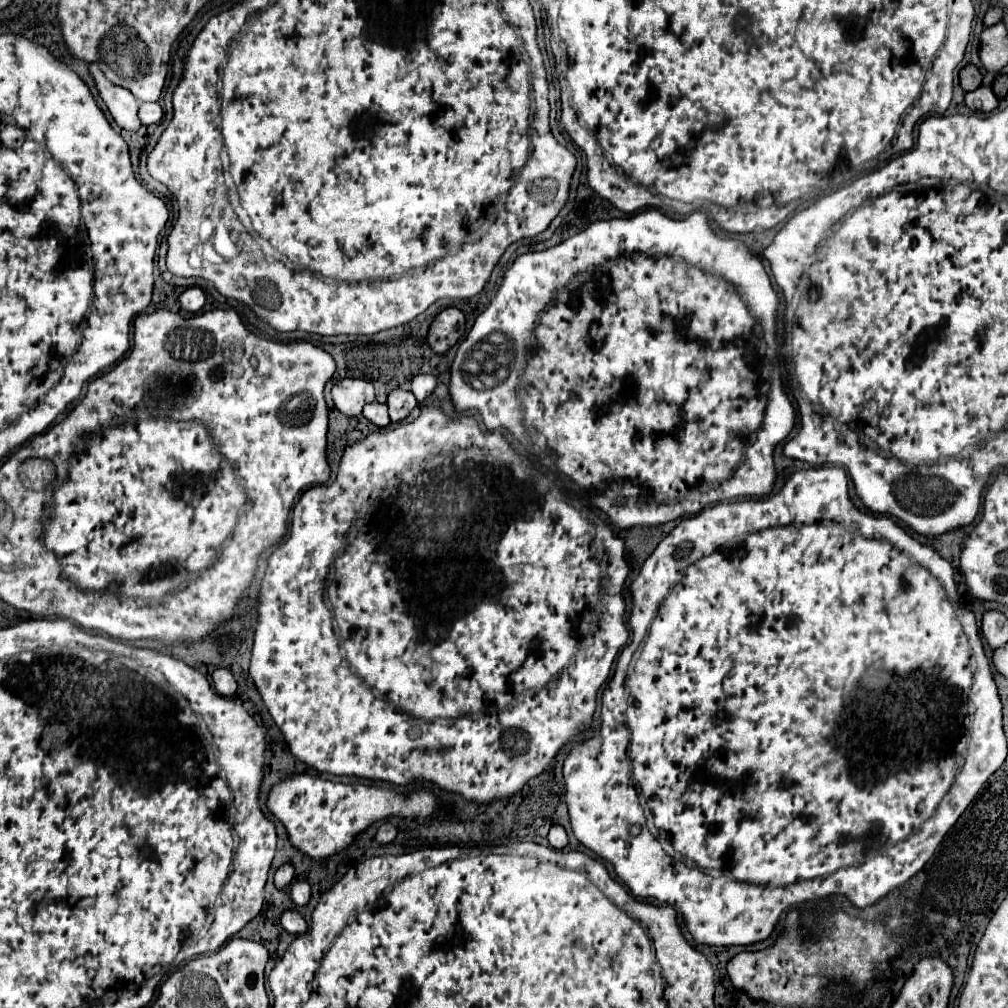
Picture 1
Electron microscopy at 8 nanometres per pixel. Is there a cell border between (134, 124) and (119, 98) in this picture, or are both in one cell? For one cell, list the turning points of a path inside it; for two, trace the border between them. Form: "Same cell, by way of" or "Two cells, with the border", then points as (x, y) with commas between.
Same cell, by way of (122, 112)

